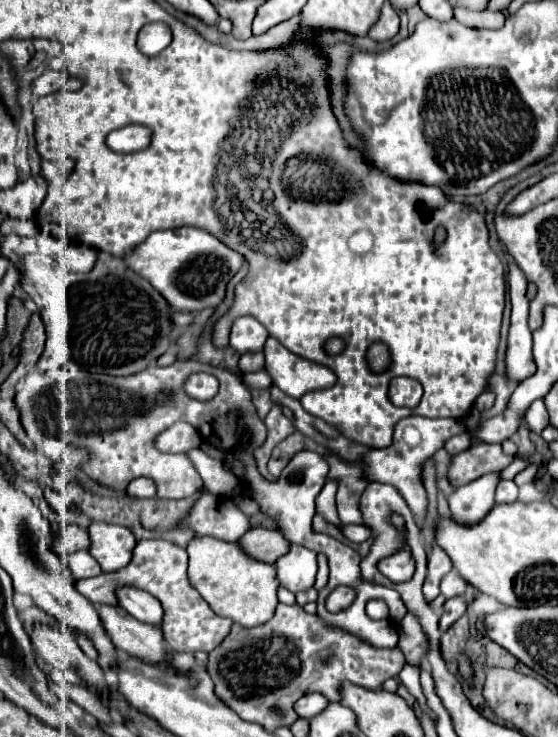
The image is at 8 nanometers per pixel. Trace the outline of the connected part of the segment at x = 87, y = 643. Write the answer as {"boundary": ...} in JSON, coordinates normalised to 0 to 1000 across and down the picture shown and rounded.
{"boundary":[[[131,855],[131,863],[138,863],[138,868],[142,868],[142,879],[159,890],[159,893],[167,893],[167,896],[174,896],[174,882],[170,882],[170,877],[167,877],[167,871],[152,863],[152,860],[145,860],[142,855]]]}

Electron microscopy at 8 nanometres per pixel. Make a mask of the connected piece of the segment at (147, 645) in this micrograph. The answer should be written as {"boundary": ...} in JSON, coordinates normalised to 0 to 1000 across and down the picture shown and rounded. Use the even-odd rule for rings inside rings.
{"boundary":[[[170,822],[181,839],[181,849],[206,874],[206,879],[224,882],[263,898],[289,898],[296,893],[296,879],[289,874],[289,852],[246,844],[235,833],[217,828],[217,822]]]}

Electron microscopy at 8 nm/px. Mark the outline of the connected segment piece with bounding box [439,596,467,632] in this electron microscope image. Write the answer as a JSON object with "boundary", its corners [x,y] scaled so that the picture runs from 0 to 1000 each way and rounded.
{"boundary":[[[823,809],[823,811],[808,811],[797,817],[794,822],[794,833],[790,833],[790,841],[787,841],[787,855],[797,858],[815,841],[823,841],[837,828],[837,811]]]}

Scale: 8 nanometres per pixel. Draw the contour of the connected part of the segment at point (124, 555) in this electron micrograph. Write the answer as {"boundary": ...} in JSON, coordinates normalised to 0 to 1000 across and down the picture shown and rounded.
{"boundary":[[[167,708],[159,714],[159,752],[177,763],[185,776],[203,776],[231,765],[242,730],[220,714]]]}

